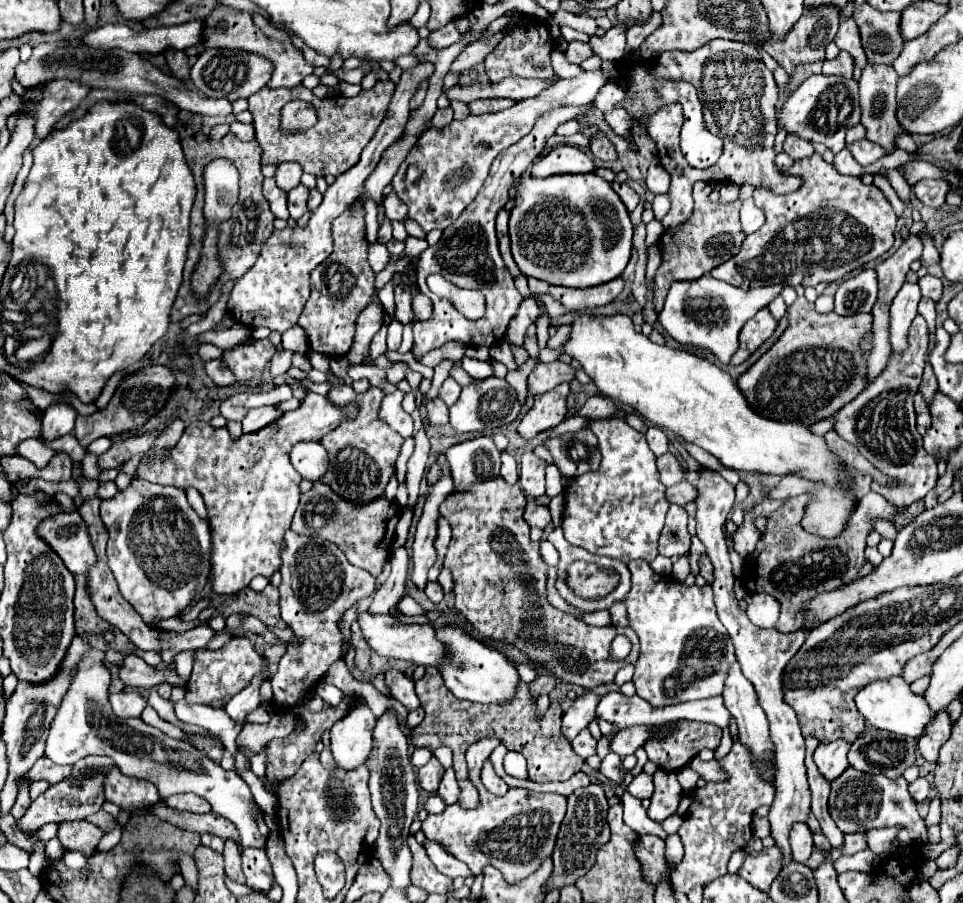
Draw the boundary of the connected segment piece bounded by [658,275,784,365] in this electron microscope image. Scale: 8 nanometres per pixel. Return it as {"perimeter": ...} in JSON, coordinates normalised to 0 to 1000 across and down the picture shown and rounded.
{"perimeter":[[[737,305],[725,311],[702,311],[692,329],[690,342],[683,349],[685,360],[706,382],[721,382],[744,395],[744,400],[756,404],[758,395],[766,386],[766,369],[787,342],[798,340],[814,320],[814,316],[798,316],[787,320],[766,320],[754,311],[746,311]]]}

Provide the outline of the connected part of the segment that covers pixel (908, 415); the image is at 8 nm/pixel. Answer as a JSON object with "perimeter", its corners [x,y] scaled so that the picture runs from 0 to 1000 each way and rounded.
{"perimeter":[[[951,349],[947,362],[943,367],[943,384],[937,395],[924,393],[920,409],[881,449],[876,449],[866,460],[866,477],[876,484],[881,491],[889,493],[891,499],[918,526],[933,533],[930,539],[918,539],[910,533],[906,542],[916,546],[924,557],[930,559],[947,559],[972,537],[972,511],[957,497],[957,482],[951,477],[951,460],[949,460],[949,437],[957,422],[960,411],[960,393],[964,384],[964,360],[957,349]]]}

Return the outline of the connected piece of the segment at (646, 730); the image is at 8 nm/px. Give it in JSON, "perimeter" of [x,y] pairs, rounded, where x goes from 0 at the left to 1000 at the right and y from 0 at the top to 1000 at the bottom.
{"perimeter":[[[671,803],[650,805],[650,807],[646,807],[646,810],[638,816],[633,829],[636,829],[640,836],[650,838],[650,836],[660,834],[660,829],[669,827],[671,821],[673,821],[673,816],[685,816],[685,818],[690,818],[690,816],[694,816],[694,814],[696,814],[696,803],[690,803],[690,805],[679,805],[679,803],[673,803],[673,805],[671,805]]]}

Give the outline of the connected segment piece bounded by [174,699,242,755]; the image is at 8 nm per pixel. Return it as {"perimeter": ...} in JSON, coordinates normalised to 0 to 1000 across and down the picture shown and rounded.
{"perimeter":[[[189,774],[189,776],[181,779],[181,787],[189,801],[199,801],[199,803],[208,803],[208,805],[216,807],[220,814],[226,814],[226,818],[233,823],[233,827],[241,836],[247,833],[245,816],[247,816],[251,803],[243,801],[233,790],[233,785],[220,785],[216,781],[197,781]]]}

